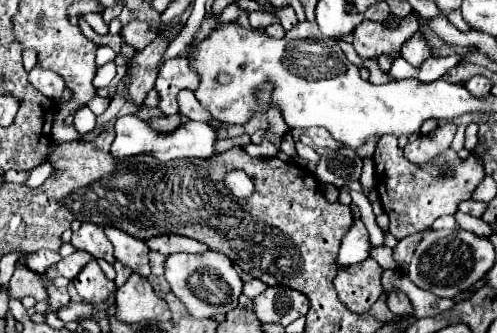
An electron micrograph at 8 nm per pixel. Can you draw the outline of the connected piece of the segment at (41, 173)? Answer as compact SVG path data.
M48 161L48 163L44 163L44 165L36 167L36 169L32 169L32 171L28 173L24 185L30 187L30 189L36 189L36 187L40 187L52 173L54 173L54 169L52 169L52 165L50 165L50 161Z

